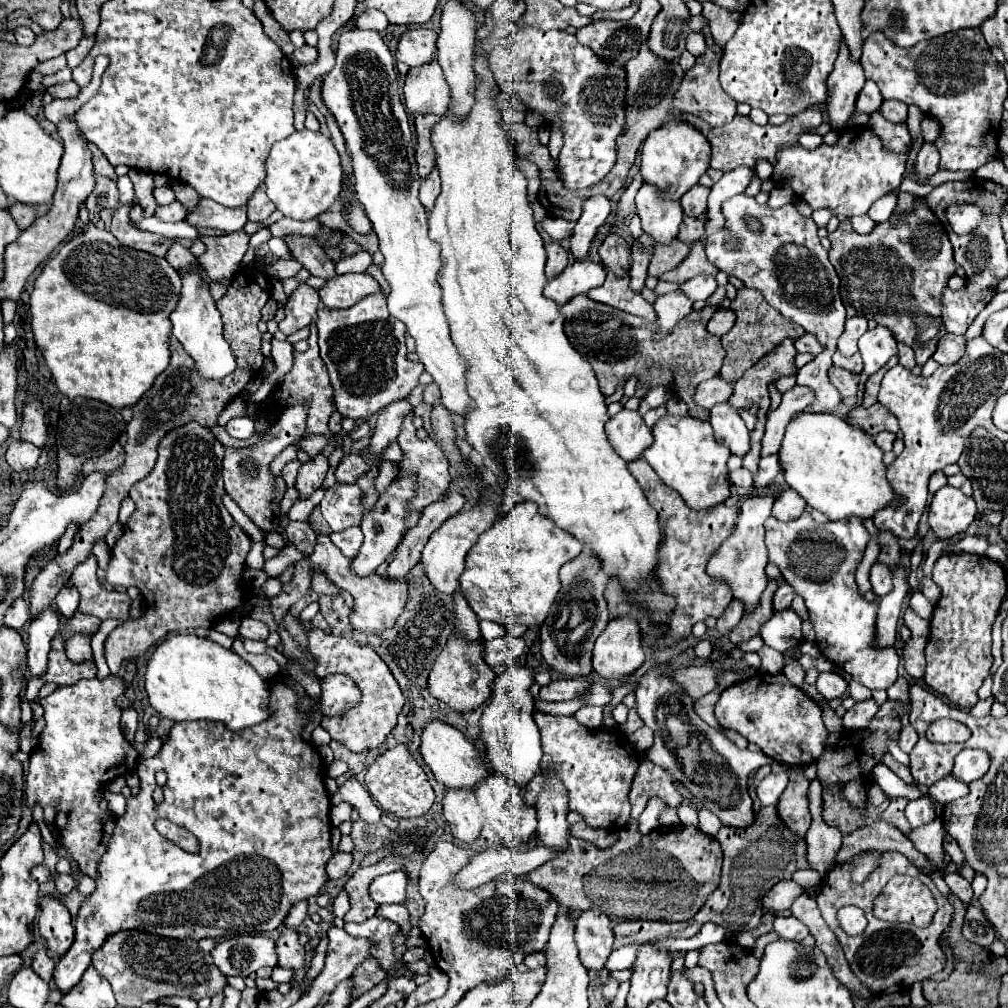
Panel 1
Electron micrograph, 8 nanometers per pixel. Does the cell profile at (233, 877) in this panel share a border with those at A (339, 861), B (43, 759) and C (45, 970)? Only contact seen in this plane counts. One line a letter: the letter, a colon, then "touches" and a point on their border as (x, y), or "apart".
A: touches (326, 865)
B: touches (105, 849)
C: touches (53, 971)

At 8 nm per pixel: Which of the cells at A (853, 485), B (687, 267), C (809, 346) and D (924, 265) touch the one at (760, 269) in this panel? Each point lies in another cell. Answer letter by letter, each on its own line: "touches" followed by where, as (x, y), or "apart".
A: touches (817, 412)
B: touches (706, 256)
C: touches (818, 341)
D: touches (839, 283)

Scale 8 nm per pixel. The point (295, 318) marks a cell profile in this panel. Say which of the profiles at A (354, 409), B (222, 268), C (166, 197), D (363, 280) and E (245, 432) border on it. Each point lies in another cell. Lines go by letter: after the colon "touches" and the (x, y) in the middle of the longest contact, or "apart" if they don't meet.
A: touches (316, 312)
B: apart
C: apart
D: touches (319, 297)
E: apart

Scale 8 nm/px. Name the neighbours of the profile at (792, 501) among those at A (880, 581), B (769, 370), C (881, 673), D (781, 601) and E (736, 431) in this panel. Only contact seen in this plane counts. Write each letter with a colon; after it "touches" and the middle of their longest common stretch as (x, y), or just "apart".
A: apart
B: apart
C: touches (786, 520)
D: apart
E: apart

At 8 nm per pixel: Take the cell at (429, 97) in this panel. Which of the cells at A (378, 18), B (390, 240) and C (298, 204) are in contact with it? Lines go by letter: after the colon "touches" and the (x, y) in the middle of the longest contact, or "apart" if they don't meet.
A: apart
B: touches (405, 107)
C: apart

